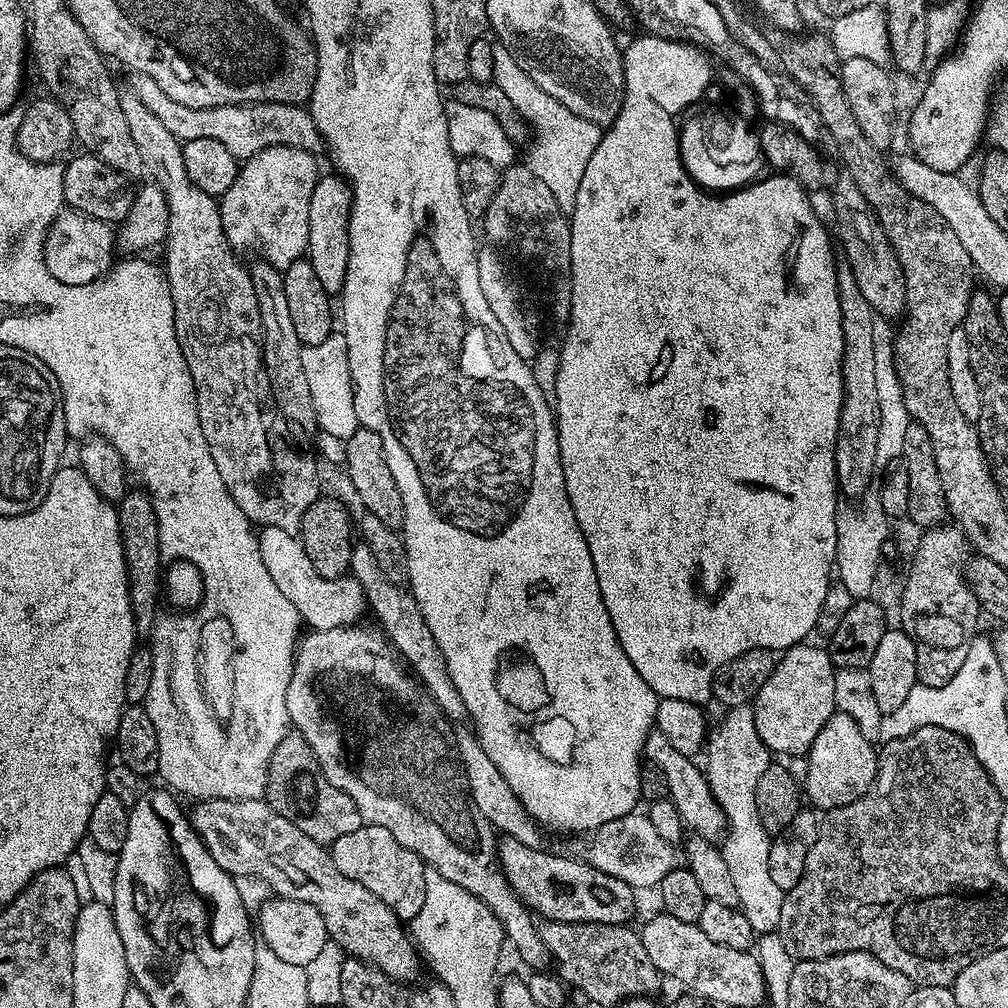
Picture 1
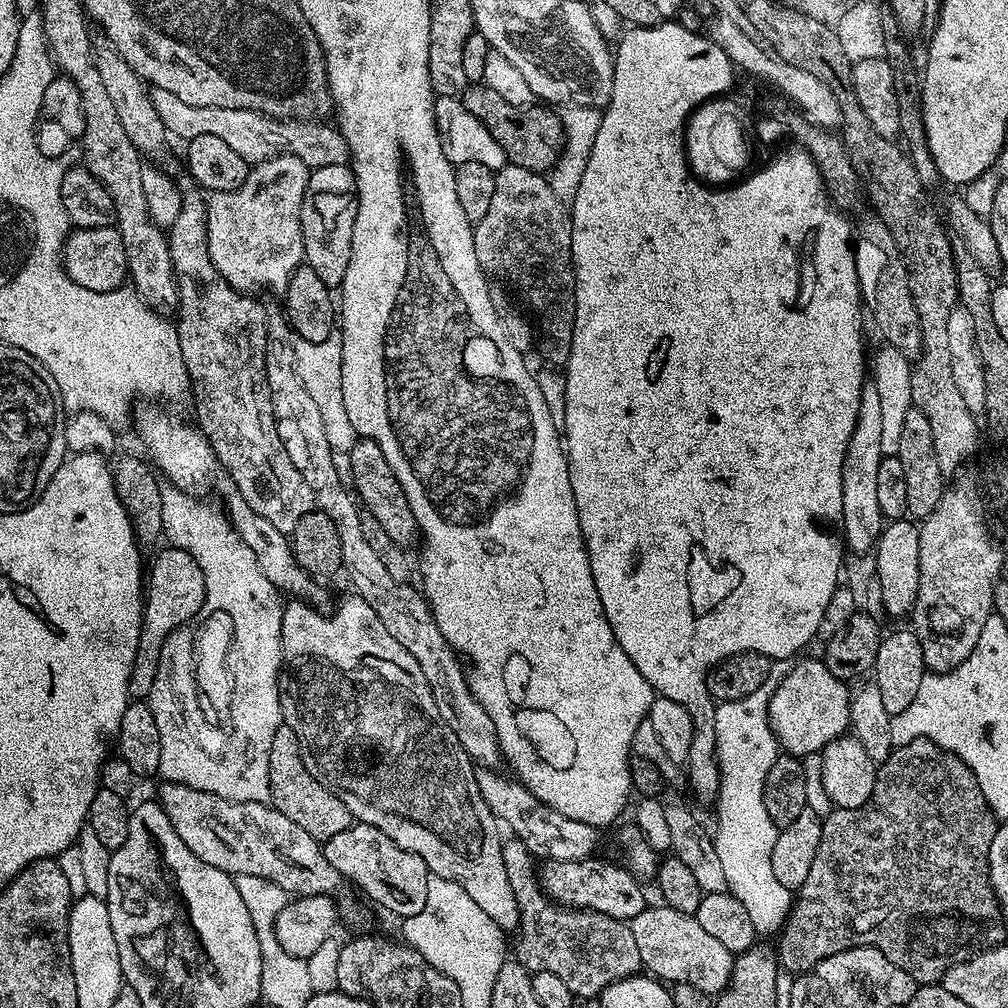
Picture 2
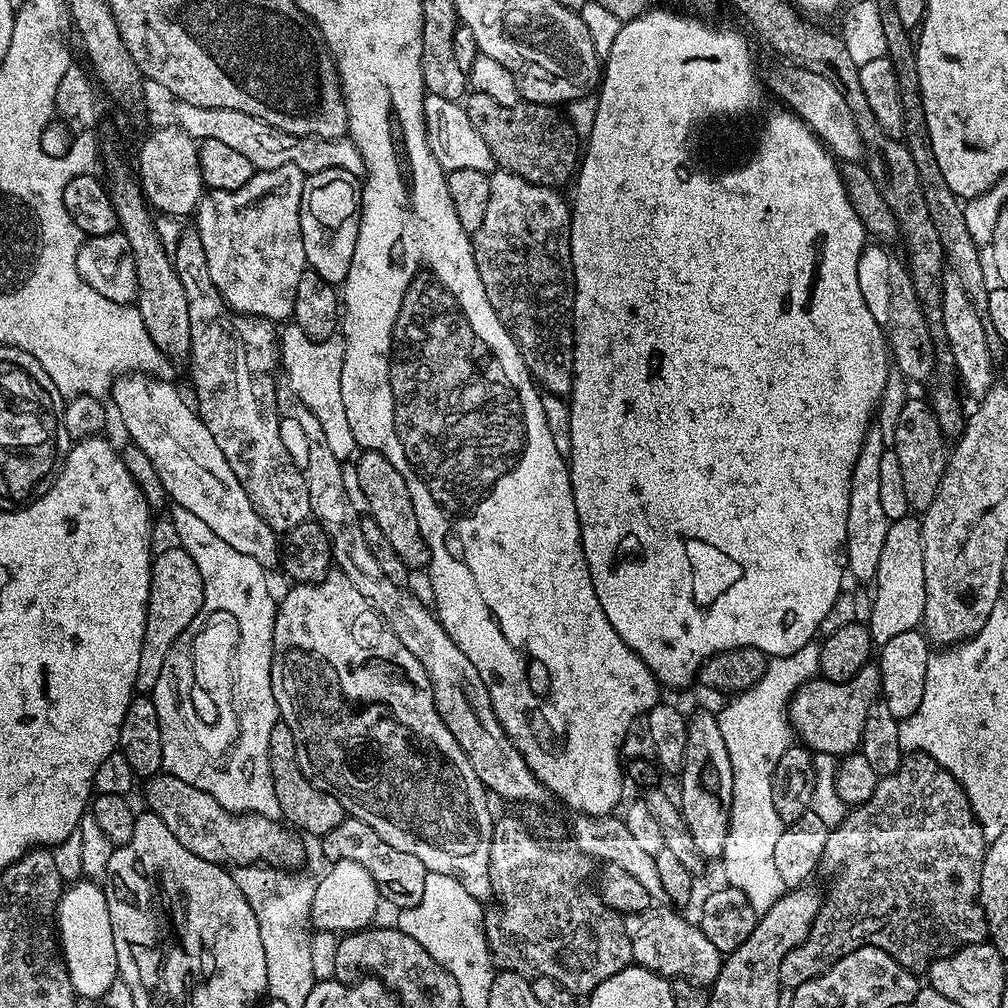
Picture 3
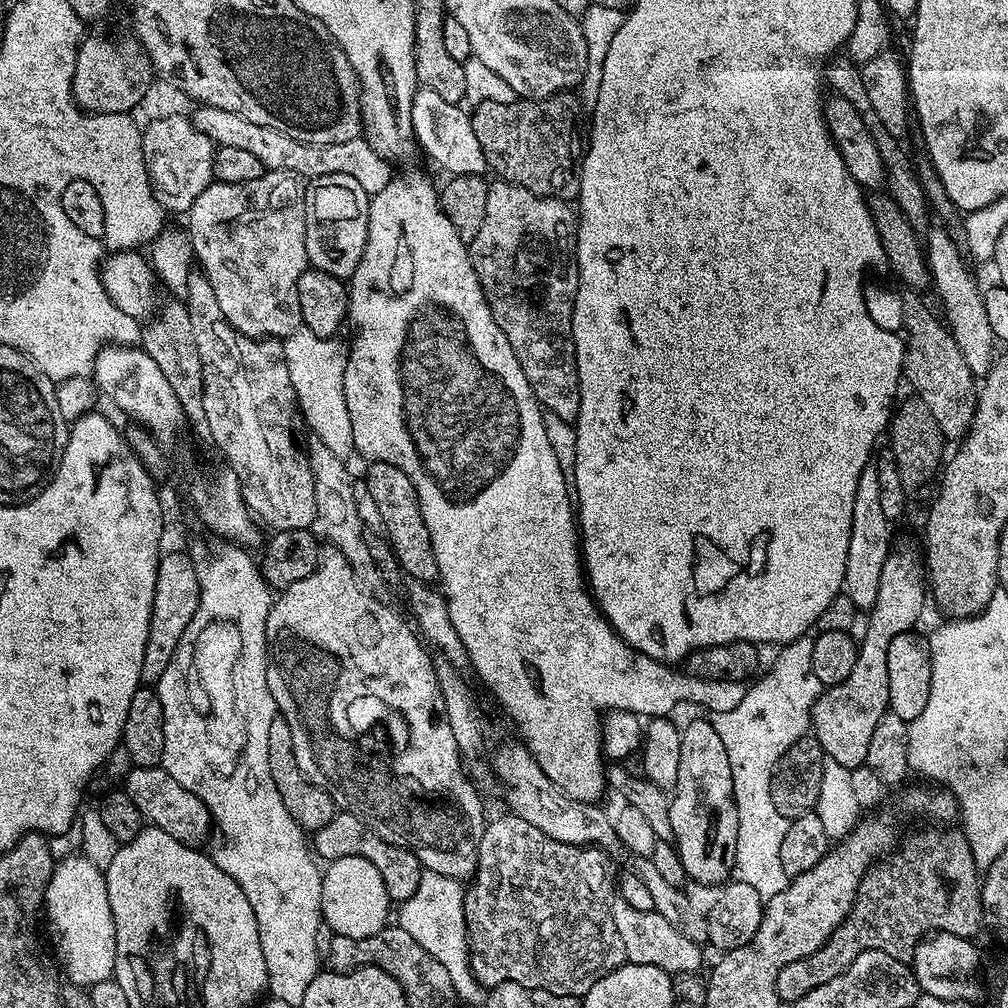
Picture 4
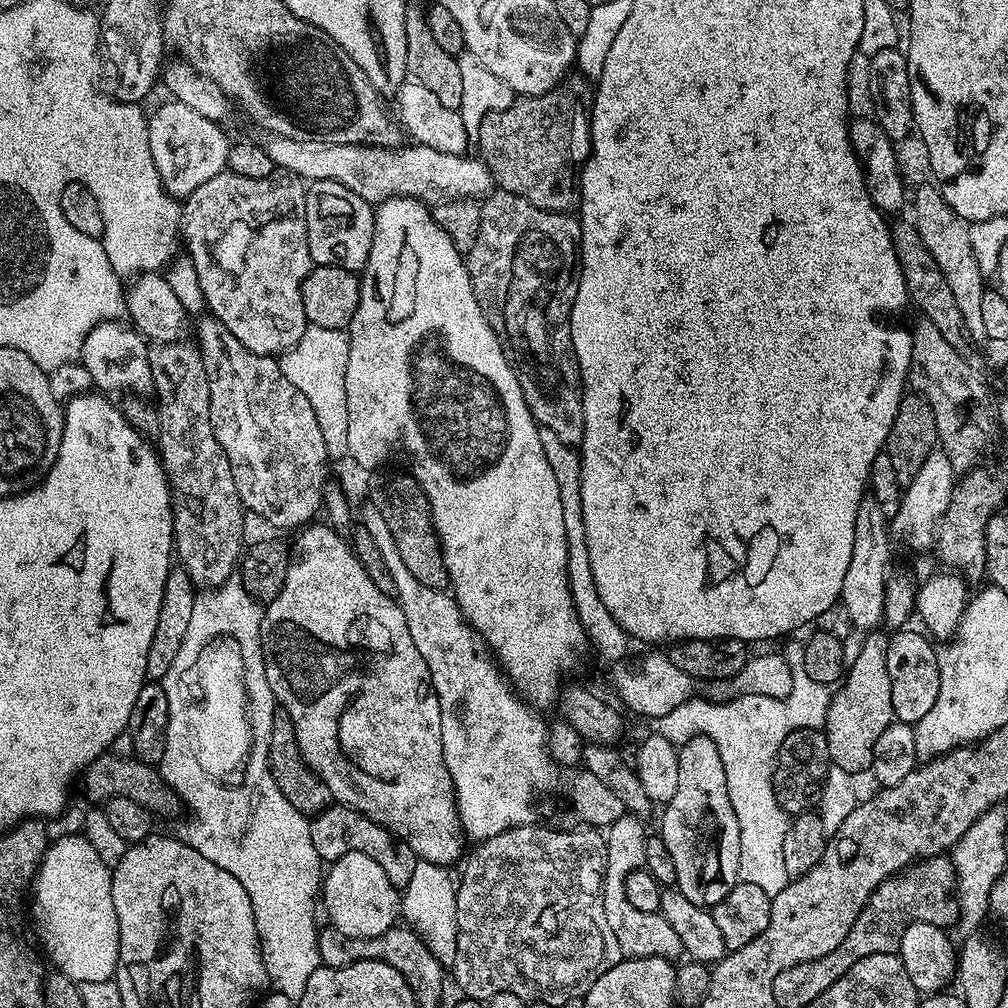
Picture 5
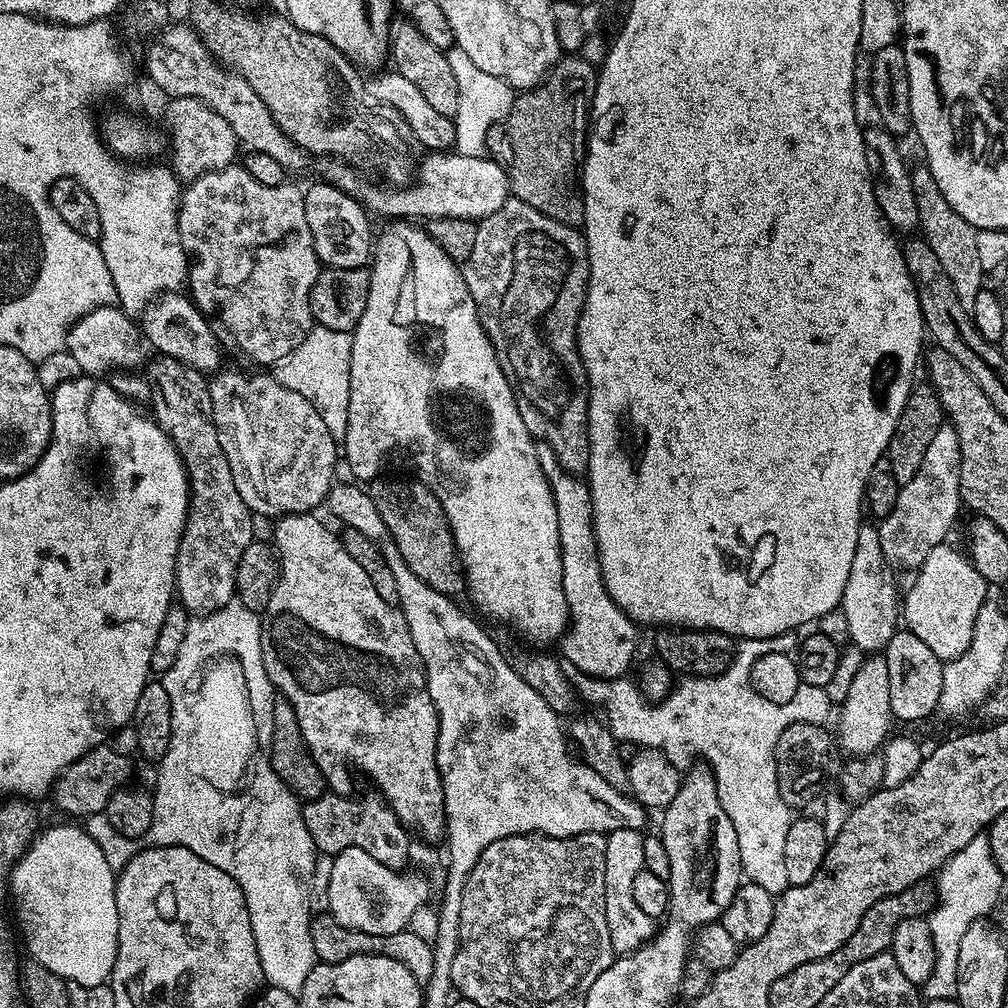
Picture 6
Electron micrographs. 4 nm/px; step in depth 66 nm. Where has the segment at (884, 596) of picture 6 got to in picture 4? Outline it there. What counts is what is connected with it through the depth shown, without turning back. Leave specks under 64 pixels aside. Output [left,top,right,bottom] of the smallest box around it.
[843,462,893,610]

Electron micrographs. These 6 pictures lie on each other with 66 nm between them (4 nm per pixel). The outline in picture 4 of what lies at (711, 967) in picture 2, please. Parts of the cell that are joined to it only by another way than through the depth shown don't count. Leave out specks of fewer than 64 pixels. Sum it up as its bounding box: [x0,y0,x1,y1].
[612,898,704,974]

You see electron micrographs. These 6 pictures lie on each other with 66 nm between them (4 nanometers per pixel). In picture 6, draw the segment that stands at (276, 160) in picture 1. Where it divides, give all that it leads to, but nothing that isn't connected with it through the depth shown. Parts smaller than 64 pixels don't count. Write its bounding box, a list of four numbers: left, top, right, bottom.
[177,166,322,366]

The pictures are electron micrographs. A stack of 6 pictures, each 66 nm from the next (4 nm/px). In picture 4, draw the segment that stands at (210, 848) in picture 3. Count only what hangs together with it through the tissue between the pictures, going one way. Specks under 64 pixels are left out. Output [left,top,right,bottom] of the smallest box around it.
[122,766,213,845]

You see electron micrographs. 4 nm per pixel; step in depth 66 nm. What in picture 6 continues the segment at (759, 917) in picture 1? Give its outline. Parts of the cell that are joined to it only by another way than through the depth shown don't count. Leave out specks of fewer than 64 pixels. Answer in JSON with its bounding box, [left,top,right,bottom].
[574,639,830,894]

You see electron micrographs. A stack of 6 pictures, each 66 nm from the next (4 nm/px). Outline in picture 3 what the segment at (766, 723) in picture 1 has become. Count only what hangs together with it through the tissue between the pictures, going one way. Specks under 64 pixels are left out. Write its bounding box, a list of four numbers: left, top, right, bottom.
[789,664,880,758]

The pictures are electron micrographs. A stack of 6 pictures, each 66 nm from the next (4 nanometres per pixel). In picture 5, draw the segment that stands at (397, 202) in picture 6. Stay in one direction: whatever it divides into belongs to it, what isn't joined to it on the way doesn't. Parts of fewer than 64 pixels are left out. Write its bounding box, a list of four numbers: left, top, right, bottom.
[263,135,494,206]

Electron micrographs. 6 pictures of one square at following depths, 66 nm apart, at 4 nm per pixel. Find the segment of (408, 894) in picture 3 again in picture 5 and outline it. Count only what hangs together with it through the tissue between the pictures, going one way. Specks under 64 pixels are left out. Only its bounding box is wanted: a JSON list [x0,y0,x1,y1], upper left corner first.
[310,806,418,890]

